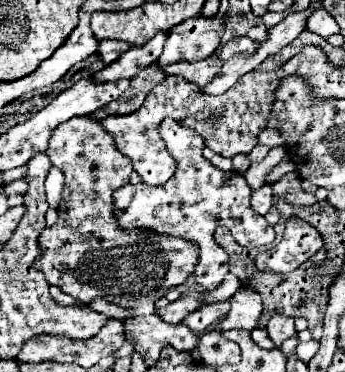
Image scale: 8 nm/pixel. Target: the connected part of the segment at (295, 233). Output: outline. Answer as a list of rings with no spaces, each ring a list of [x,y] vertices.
[[[288,220],[282,241],[254,259],[256,271],[288,273],[322,249],[322,235],[306,221]]]

